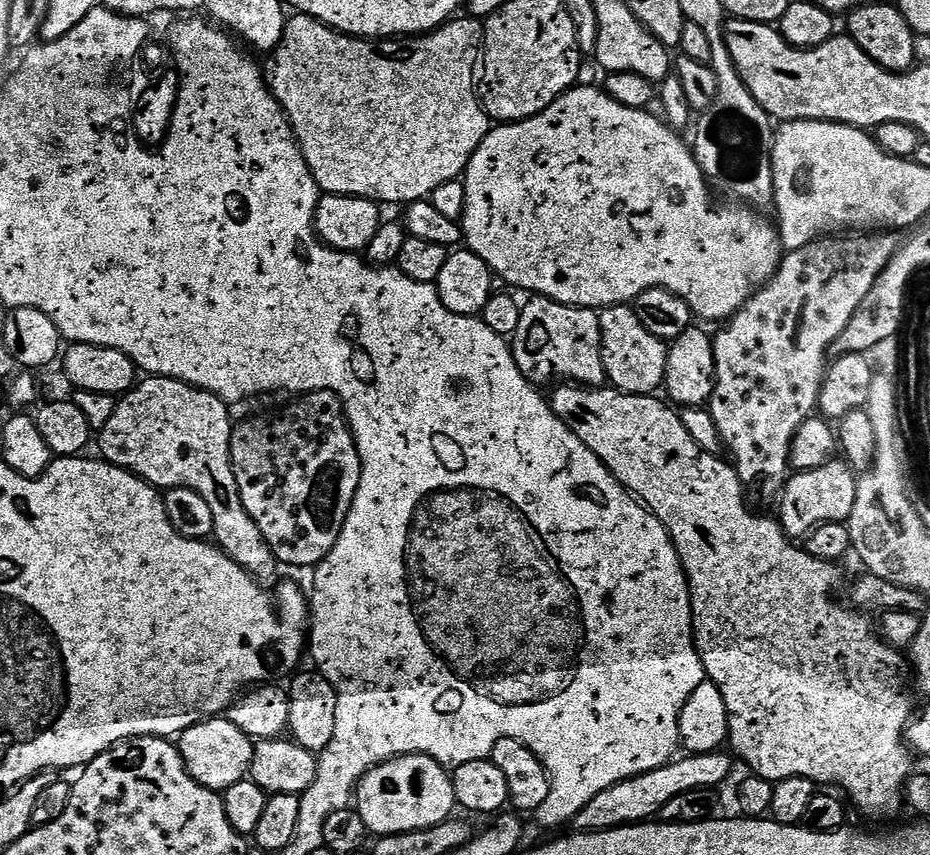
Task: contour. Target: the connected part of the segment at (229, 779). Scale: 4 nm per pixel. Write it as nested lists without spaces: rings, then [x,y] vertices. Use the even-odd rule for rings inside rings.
[[[209,718],[190,726],[178,737],[180,756],[189,774],[211,792],[223,794],[234,782],[242,782],[249,775],[254,758],[255,743],[251,736],[242,734],[234,722],[226,718]]]

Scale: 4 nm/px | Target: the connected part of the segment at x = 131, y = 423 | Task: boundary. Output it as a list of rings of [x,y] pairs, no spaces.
[[[148,376],[141,379],[131,392],[117,399],[110,422],[106,422],[106,426],[98,432],[99,455],[108,463],[133,472],[147,484],[153,484],[158,489],[189,488],[202,494],[202,498],[206,498],[214,514],[215,543],[231,560],[238,562],[238,566],[242,566],[250,575],[255,576],[261,585],[268,586],[276,576],[278,561],[262,530],[258,530],[254,518],[250,518],[250,514],[246,514],[246,506],[242,506],[242,494],[234,478],[230,454],[234,419],[232,420],[228,412],[231,412],[229,405],[214,394],[203,392],[200,388],[184,384],[174,378]]]

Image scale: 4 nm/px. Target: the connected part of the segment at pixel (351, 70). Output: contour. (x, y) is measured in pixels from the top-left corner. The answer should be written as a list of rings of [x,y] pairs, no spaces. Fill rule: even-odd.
[[[292,14],[287,17],[280,44],[271,57],[272,73],[269,71],[266,79],[268,87],[272,89],[273,98],[282,105],[288,120],[292,123],[296,141],[300,143],[302,154],[318,182],[321,193],[329,196],[361,196],[384,206],[387,204],[407,206],[416,200],[429,199],[432,192],[438,190],[438,186],[442,186],[442,182],[461,179],[468,171],[472,156],[488,137],[490,117],[485,112],[481,97],[478,95],[478,61],[484,47],[484,25],[476,18],[460,19],[453,18],[435,28],[433,32],[422,36],[366,40],[358,36],[347,36],[345,32],[335,32],[330,26],[315,20],[313,16]]]

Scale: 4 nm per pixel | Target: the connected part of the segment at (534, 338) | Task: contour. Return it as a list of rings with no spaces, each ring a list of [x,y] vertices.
[[[532,298],[522,308],[522,322],[510,347],[512,356],[518,362],[518,370],[531,383],[543,386],[547,380],[571,382],[577,386],[600,386],[605,383],[604,356],[602,355],[602,334],[600,333],[599,315],[591,308],[571,308],[569,304],[560,304],[557,300]]]

